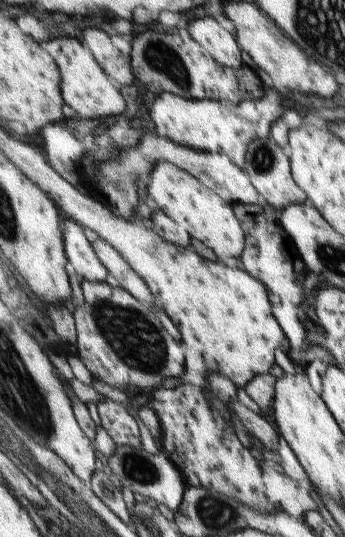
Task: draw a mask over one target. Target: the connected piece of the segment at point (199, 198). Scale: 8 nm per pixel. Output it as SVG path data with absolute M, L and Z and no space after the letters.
M161 161L149 180L149 192L160 204L161 210L185 227L193 236L210 247L220 260L242 258L248 245L248 234L237 218L234 205L208 188L201 180L176 164Z

